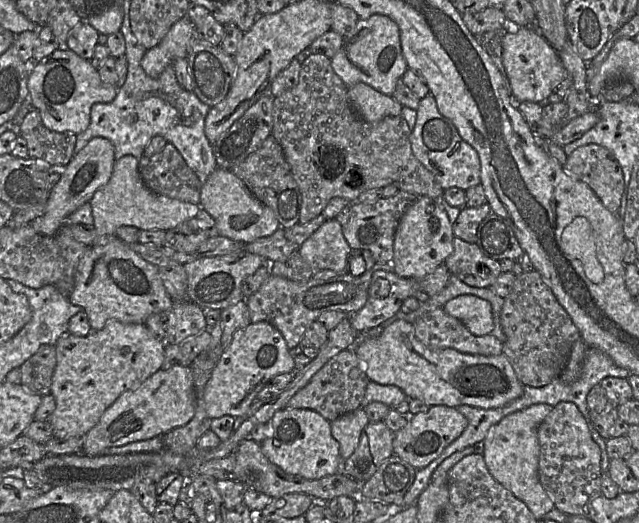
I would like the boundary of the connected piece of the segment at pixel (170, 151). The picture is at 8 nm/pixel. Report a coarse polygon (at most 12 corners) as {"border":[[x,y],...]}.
{"border":[[172,143],[138,163],[154,193],[200,204],[203,184]]}

